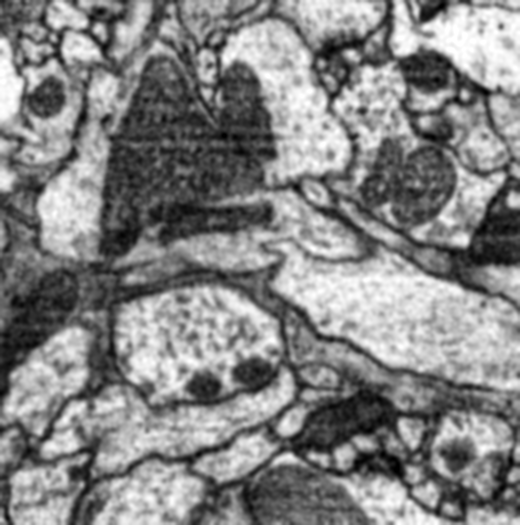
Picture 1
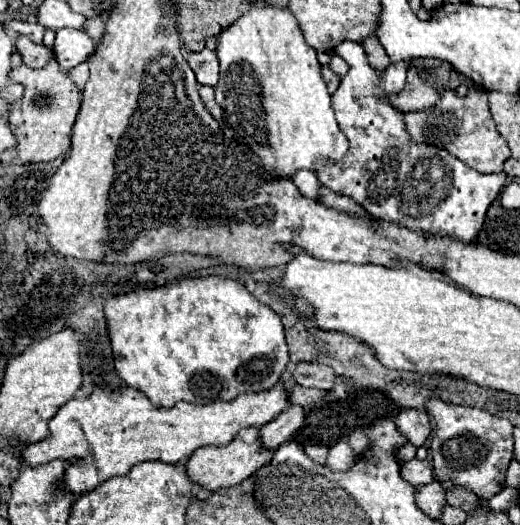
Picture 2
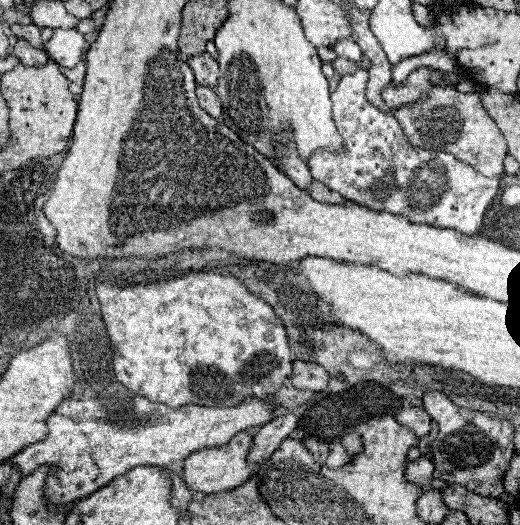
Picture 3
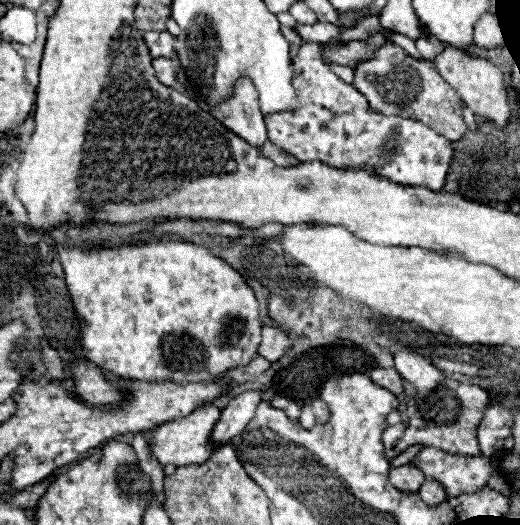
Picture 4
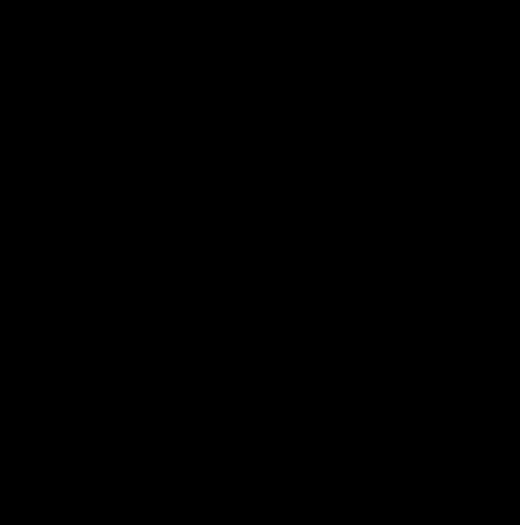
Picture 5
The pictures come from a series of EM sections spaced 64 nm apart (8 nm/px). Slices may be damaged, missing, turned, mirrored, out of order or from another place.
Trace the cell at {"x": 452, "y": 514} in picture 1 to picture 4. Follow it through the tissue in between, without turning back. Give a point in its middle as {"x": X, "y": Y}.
{"x": 432, "y": 492}

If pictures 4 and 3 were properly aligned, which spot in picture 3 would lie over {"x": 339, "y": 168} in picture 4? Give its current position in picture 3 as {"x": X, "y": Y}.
{"x": 376, "y": 203}

